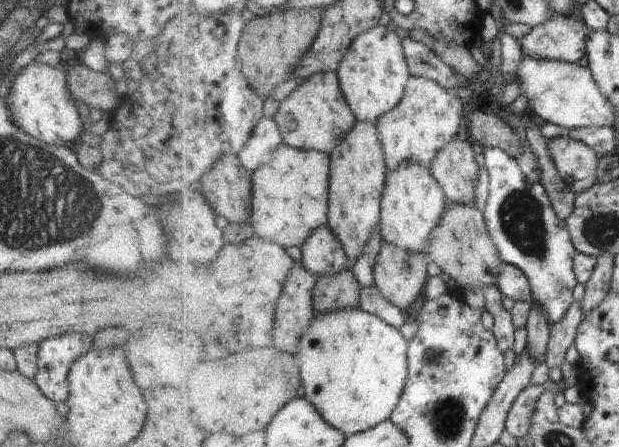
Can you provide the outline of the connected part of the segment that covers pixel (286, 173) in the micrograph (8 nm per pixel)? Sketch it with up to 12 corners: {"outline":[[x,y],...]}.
{"outline":[[283,141],[253,172],[257,235],[329,225],[332,159]]}

